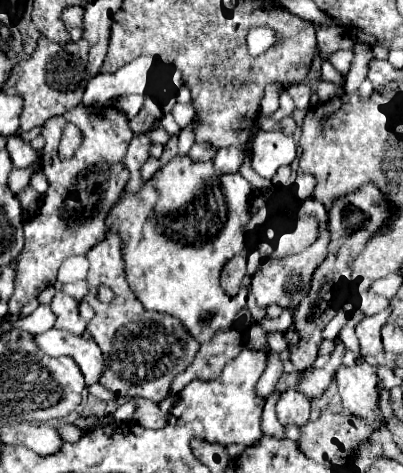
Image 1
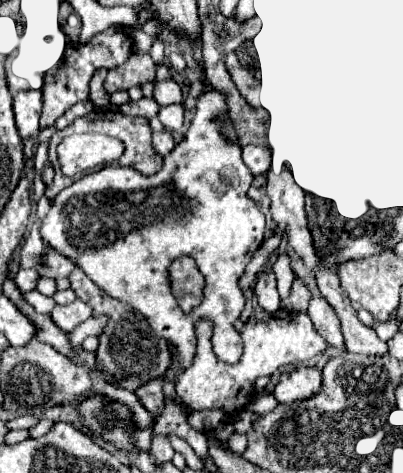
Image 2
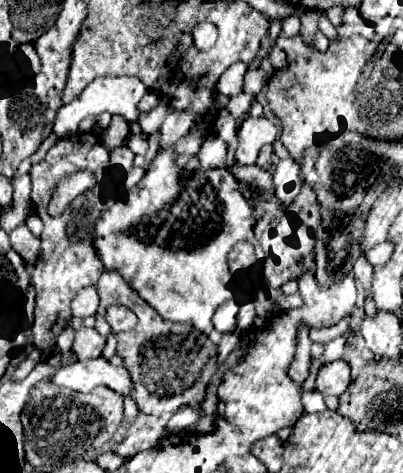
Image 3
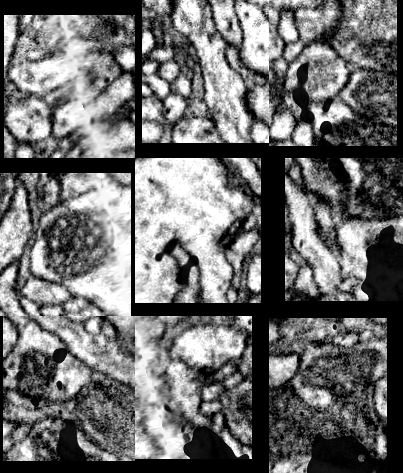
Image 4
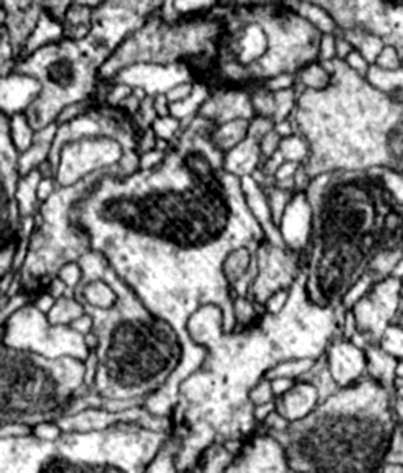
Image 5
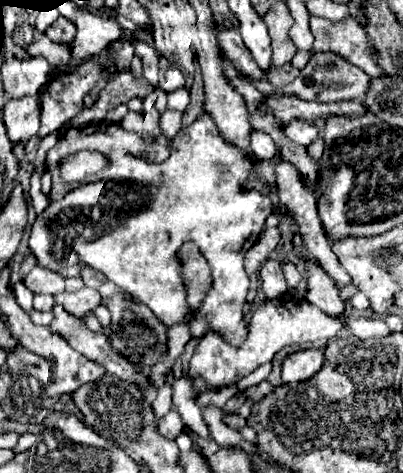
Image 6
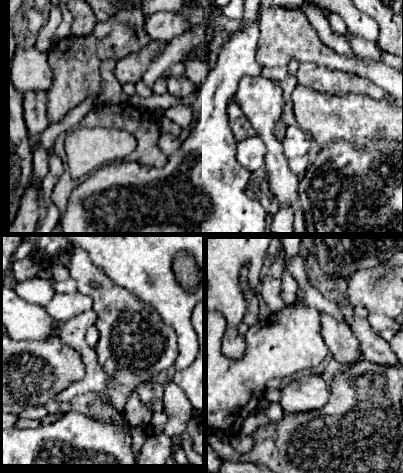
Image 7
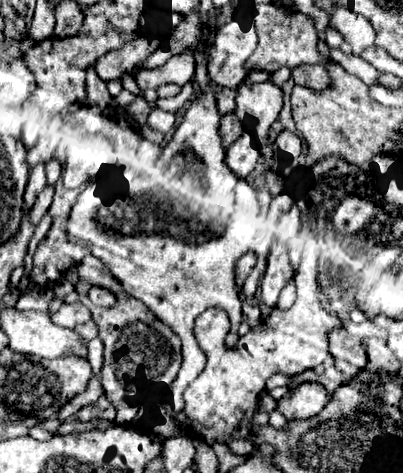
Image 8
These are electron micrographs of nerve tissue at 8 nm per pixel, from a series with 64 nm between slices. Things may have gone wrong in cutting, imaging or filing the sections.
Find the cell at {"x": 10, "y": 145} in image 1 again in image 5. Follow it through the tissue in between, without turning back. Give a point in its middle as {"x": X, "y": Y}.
{"x": 22, "y": 135}

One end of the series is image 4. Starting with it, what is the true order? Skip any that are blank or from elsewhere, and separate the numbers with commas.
4, 6, 2, 7, 8, 5, 3, 1

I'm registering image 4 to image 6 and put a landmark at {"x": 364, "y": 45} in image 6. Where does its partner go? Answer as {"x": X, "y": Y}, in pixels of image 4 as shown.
{"x": 351, "y": 40}

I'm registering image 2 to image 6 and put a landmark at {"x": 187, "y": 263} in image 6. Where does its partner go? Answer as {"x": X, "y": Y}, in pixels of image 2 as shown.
{"x": 182, "y": 276}

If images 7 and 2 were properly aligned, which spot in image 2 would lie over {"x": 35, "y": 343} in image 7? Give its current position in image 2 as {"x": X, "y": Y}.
{"x": 33, "y": 353}

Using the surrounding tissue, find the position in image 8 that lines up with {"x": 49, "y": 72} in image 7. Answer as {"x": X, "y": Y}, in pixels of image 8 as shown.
{"x": 33, "y": 75}

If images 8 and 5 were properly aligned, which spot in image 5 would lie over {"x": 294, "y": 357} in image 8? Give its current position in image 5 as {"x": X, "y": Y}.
{"x": 288, "y": 354}

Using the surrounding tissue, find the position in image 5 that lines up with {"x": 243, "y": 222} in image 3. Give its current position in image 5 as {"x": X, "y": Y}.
{"x": 245, "y": 233}

